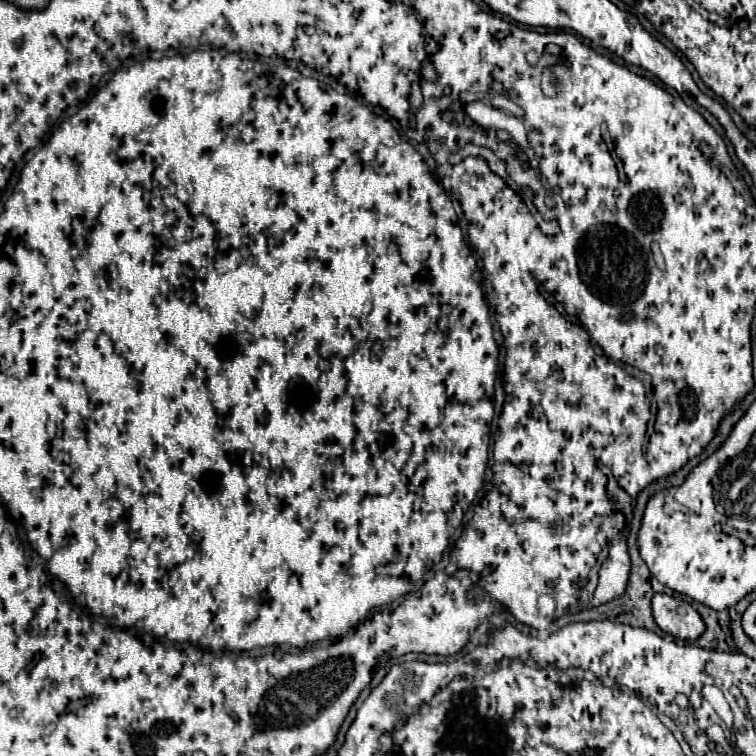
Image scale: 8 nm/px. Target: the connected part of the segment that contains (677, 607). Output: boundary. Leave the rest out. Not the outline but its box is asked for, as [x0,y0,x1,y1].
[652,593,706,641]

